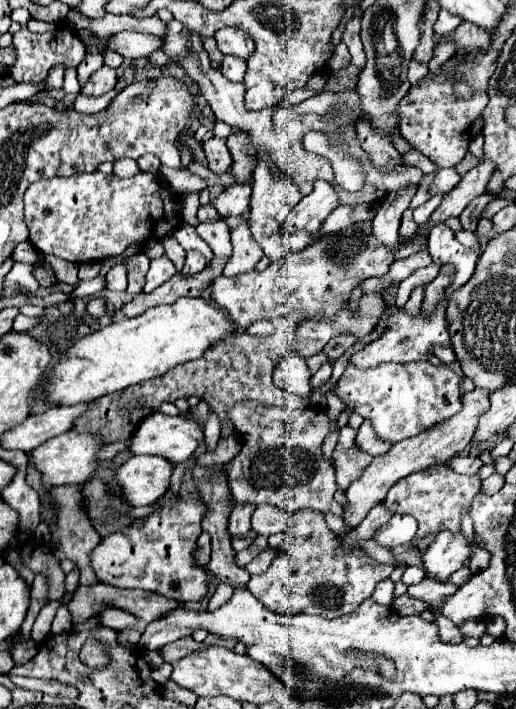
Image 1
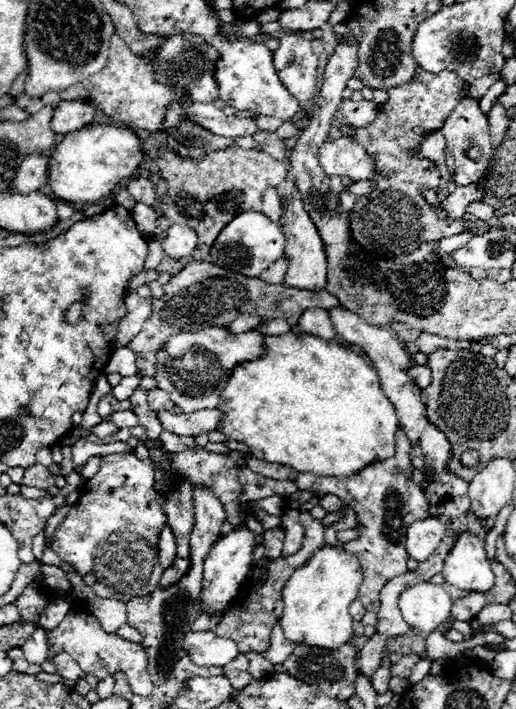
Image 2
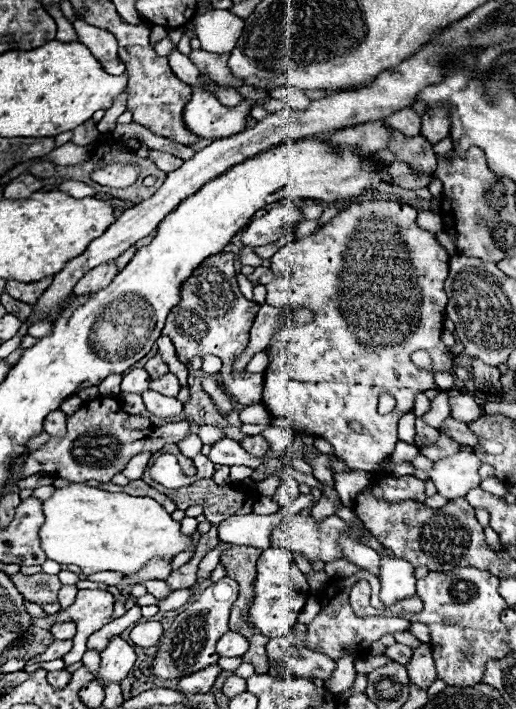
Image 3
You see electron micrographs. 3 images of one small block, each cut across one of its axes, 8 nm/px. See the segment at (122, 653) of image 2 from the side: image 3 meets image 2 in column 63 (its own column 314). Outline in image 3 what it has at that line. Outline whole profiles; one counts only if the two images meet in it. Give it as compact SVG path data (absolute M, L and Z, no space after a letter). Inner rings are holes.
M356 572L354 576L350 578L338 578L338 580L332 580L328 586L344 586L344 588L334 588L334 592L330 592L328 596L324 596L324 602L322 602L322 610L320 614L316 616L316 620L312 624L308 624L308 636L306 636L306 642L310 644L308 648L318 652L318 654L326 654L334 660L342 658L344 654L348 652L360 652L360 650L368 650L372 642L380 640L384 634L388 632L404 632L410 628L410 622L404 620L404 618L398 618L398 616L392 616L392 618L378 618L378 616L366 616L366 618L358 618L354 616L350 604L348 604L348 592L352 588L354 582L358 582L360 578L366 578L366 581L371 586L371 605L377 609L384 609L385 606L379 598L380 593L380 581L374 574L370 572Z

